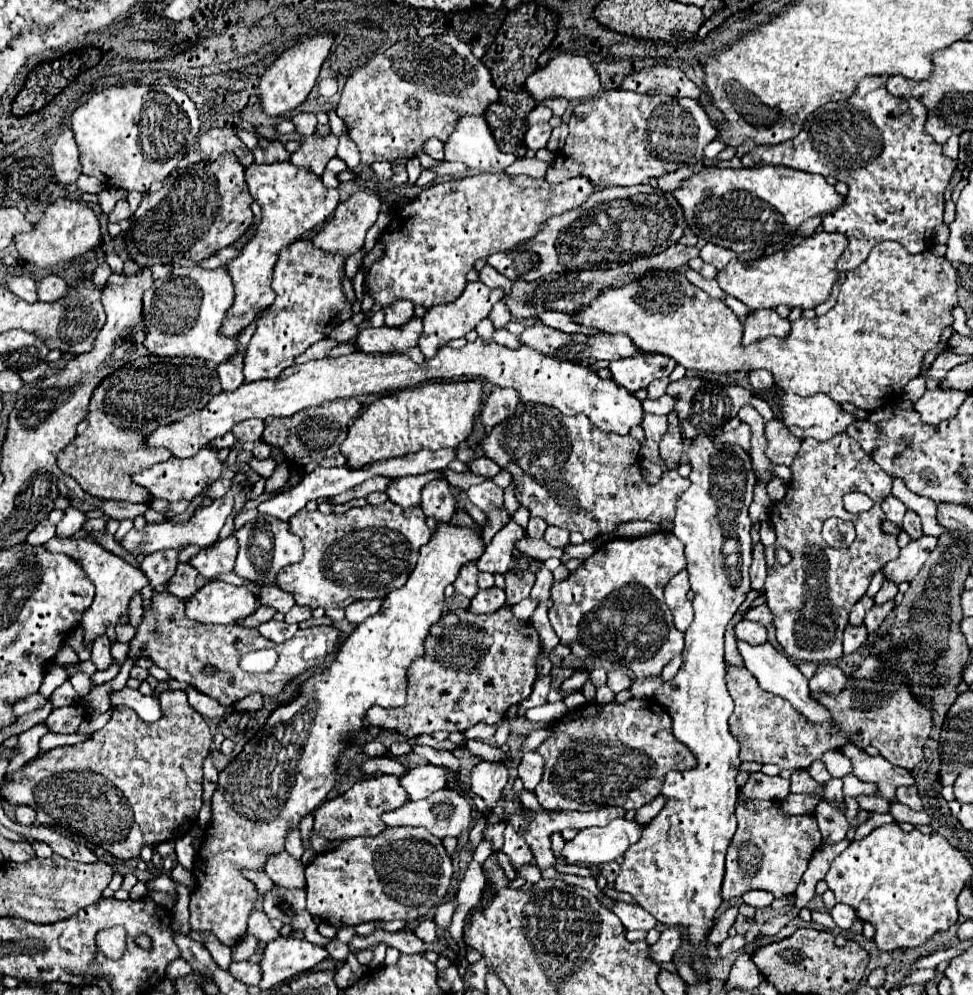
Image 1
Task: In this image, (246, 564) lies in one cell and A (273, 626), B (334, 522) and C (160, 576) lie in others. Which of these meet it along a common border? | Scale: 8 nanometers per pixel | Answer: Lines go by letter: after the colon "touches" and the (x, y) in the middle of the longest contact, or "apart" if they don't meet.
A: apart
B: touches (302, 555)
C: apart

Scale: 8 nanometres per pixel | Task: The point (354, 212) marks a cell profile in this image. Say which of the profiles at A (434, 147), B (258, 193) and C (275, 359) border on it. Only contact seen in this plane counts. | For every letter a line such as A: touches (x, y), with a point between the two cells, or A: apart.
A: apart
B: touches (333, 212)
C: touches (326, 253)

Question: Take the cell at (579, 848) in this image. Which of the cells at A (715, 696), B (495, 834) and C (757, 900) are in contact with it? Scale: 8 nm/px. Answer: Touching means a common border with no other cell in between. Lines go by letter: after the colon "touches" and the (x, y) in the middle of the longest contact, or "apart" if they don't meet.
A: touches (635, 842)
B: apart
C: apart

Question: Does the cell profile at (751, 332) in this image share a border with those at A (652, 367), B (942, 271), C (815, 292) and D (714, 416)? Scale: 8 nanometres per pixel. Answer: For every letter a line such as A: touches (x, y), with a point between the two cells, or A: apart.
A: apart
B: touches (761, 338)
C: touches (763, 309)
D: apart

